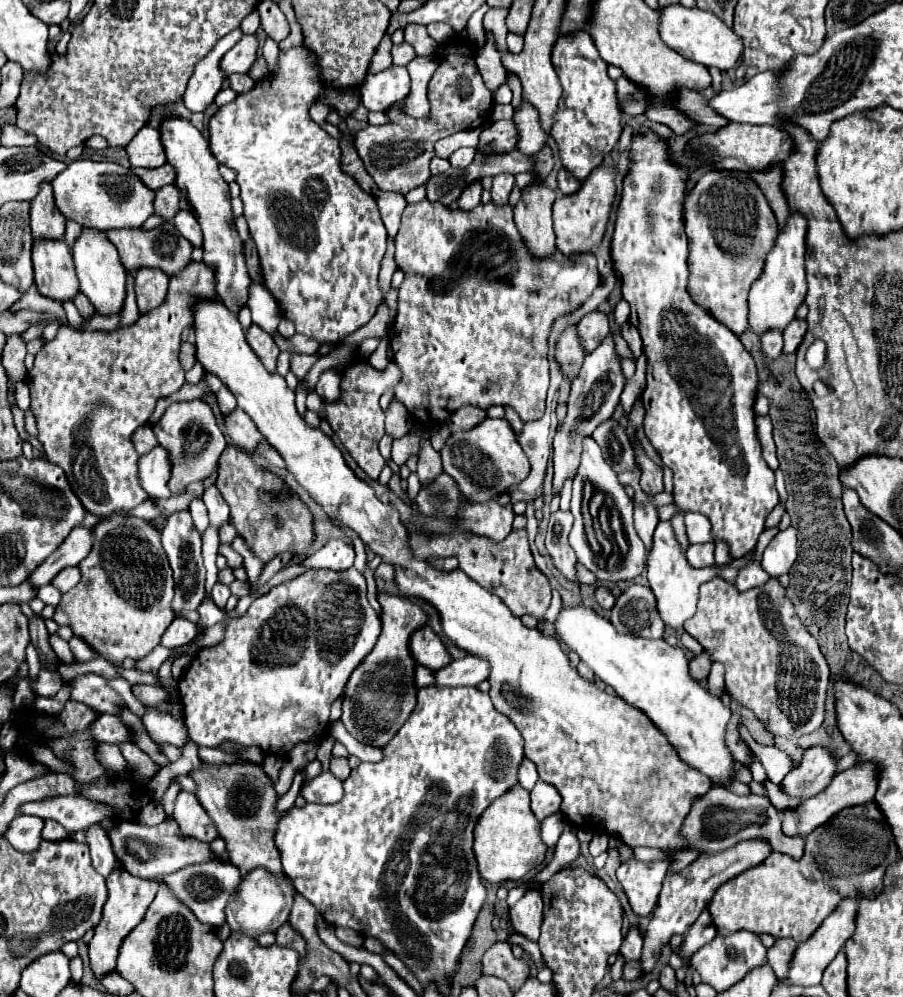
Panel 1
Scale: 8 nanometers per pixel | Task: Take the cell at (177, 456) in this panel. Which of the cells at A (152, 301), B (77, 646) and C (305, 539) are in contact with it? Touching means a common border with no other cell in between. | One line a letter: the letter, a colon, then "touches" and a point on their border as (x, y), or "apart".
A: apart
B: apart
C: touches (220, 456)

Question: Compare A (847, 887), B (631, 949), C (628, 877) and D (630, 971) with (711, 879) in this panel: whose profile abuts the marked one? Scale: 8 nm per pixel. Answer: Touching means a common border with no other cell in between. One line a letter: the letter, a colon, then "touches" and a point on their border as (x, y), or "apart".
A: touches (737, 875)
B: touches (642, 947)
C: touches (658, 895)
D: touches (642, 966)

